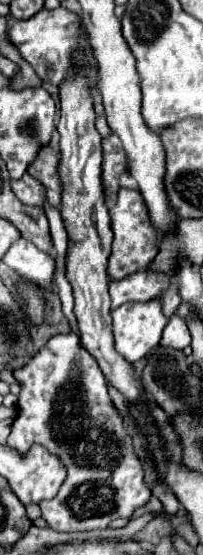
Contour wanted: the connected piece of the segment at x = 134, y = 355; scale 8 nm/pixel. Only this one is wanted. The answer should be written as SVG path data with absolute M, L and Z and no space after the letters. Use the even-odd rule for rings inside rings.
M153 299L149 303L125 303L111 311L113 317L113 339L115 339L115 351L125 357L125 361L135 363L143 359L155 345L161 341L163 327L167 325L167 317L161 313L159 299Z

